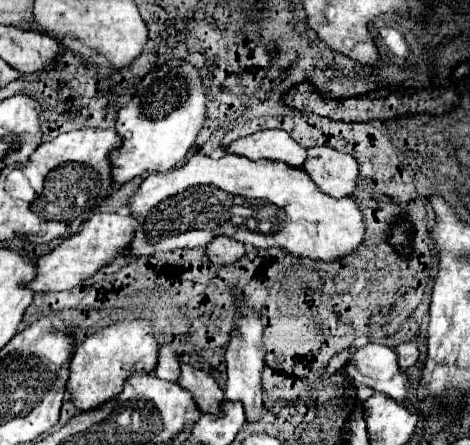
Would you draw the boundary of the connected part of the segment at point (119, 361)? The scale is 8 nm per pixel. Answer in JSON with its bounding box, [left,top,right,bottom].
[68,320,158,412]

